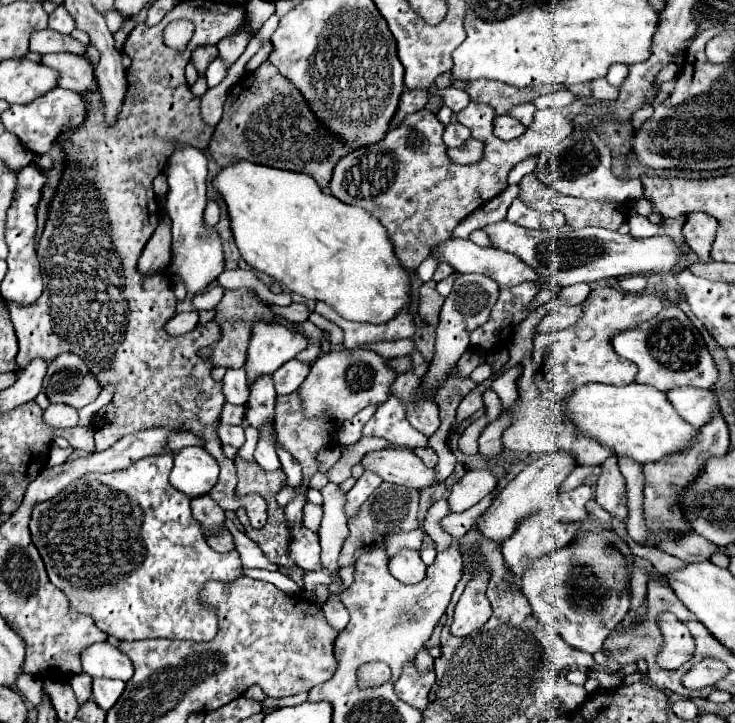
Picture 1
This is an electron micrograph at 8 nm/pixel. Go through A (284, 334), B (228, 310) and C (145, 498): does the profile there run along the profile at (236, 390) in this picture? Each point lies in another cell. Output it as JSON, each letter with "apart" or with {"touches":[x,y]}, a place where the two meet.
{"A":{"touches":[246,375]},"B":{"touches":[235,368]},"C":"apart"}

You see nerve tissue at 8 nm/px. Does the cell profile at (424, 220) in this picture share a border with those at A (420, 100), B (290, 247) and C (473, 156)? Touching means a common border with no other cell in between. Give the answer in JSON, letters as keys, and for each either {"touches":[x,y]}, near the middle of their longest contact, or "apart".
{"A":{"touches":[407,115]},"B":{"touches":[379,223]},"C":{"touches":[466,164]}}

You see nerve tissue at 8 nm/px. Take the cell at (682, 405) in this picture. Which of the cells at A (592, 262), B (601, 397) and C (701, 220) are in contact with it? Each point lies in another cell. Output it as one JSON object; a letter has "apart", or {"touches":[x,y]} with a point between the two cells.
{"A":"apart","B":{"touches":[678,413]},"C":"apart"}

